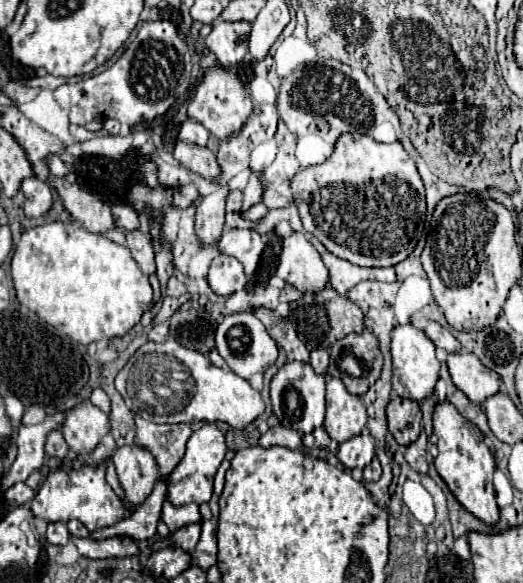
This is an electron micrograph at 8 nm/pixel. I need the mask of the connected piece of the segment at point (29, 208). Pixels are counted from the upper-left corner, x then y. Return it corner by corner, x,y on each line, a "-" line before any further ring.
26,178
22,182
22,194
26,198
22,206
26,218
42,218
54,204
52,188
40,178

